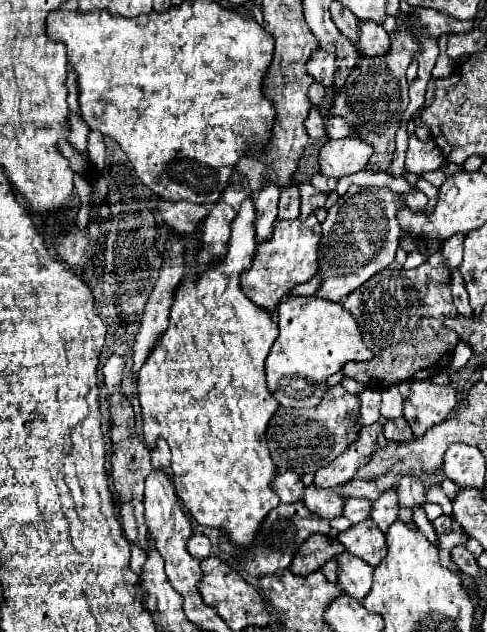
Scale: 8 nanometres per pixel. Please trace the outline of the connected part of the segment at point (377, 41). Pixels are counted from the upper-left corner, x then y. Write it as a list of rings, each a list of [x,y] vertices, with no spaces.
[[[361,23],[361,49],[369,57],[387,55],[391,49],[391,39],[387,31],[377,23]]]

